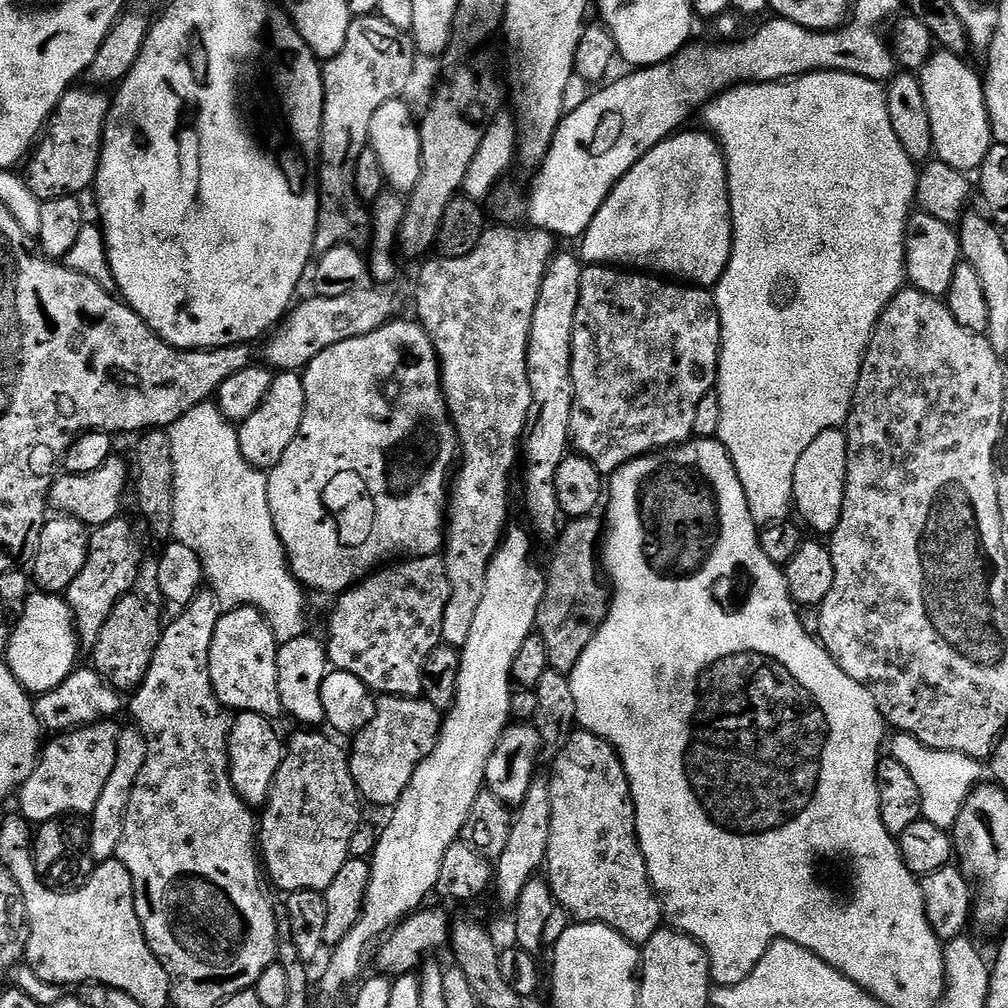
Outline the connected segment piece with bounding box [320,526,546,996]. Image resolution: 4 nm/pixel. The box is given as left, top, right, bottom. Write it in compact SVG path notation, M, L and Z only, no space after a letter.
M512 526L507 529L504 539L500 542L500 548L497 549L486 570L486 590L482 590L482 602L474 614L470 638L466 638L466 646L460 652L456 700L443 717L440 736L436 739L432 752L414 770L410 786L406 786L406 790L396 801L391 809L392 817L389 818L388 825L379 833L376 852L370 857L372 873L370 886L366 890L364 912L358 918L354 930L350 930L350 934L346 934L346 938L342 938L342 942L338 942L331 949L332 957L328 960L328 969L320 980L320 988L328 996L338 995L343 988L351 989L365 975L364 967L373 959L374 948L371 948L371 944L375 945L377 941L387 936L400 921L408 919L417 911L427 901L424 899L431 892L437 891L436 883L438 870L442 870L442 858L446 858L448 847L460 840L460 831L466 822L466 814L470 814L470 805L485 787L486 762L494 746L498 746L498 738L510 724L512 714L510 698L514 691L512 678L514 654L518 654L522 642L526 642L526 638L533 635L538 606L544 593L546 572L543 567L539 568L532 561L534 540L529 529L524 528Z

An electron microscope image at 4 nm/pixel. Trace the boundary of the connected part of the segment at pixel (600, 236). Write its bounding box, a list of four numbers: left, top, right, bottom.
[578,130,732,289]

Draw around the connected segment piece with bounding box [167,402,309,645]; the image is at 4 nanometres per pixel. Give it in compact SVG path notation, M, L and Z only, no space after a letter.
M209 402L194 406L194 410L190 410L182 418L178 418L178 422L174 422L172 427L167 429L167 433L170 444L170 454L172 455L172 462L174 464L174 522L172 523L172 536L174 537L175 543L181 544L182 546L190 546L190 550L194 550L194 554L198 554L198 558L204 567L207 583L210 585L210 591L213 592L213 594L216 595L216 599L220 601L221 609L258 609L265 620L268 621L269 626L272 627L272 633L274 634L277 645L294 642L294 638L305 635L305 633L309 631L308 616L304 613L304 595L306 595L306 592L300 581L293 576L292 569L288 566L288 558L284 555L284 547L276 533L274 518L270 514L267 475L259 468L250 467L246 460L242 458L240 454L239 431L225 420L215 403Z

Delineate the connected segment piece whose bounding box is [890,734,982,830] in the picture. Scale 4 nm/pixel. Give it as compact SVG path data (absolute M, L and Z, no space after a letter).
M896 734L893 737L890 755L898 762L902 762L902 766L906 766L906 771L910 773L910 778L914 778L920 795L921 817L934 822L934 826L951 830L956 824L956 818L966 798L972 793L972 789L981 783L981 761L970 758L966 754L927 748L913 736Z

